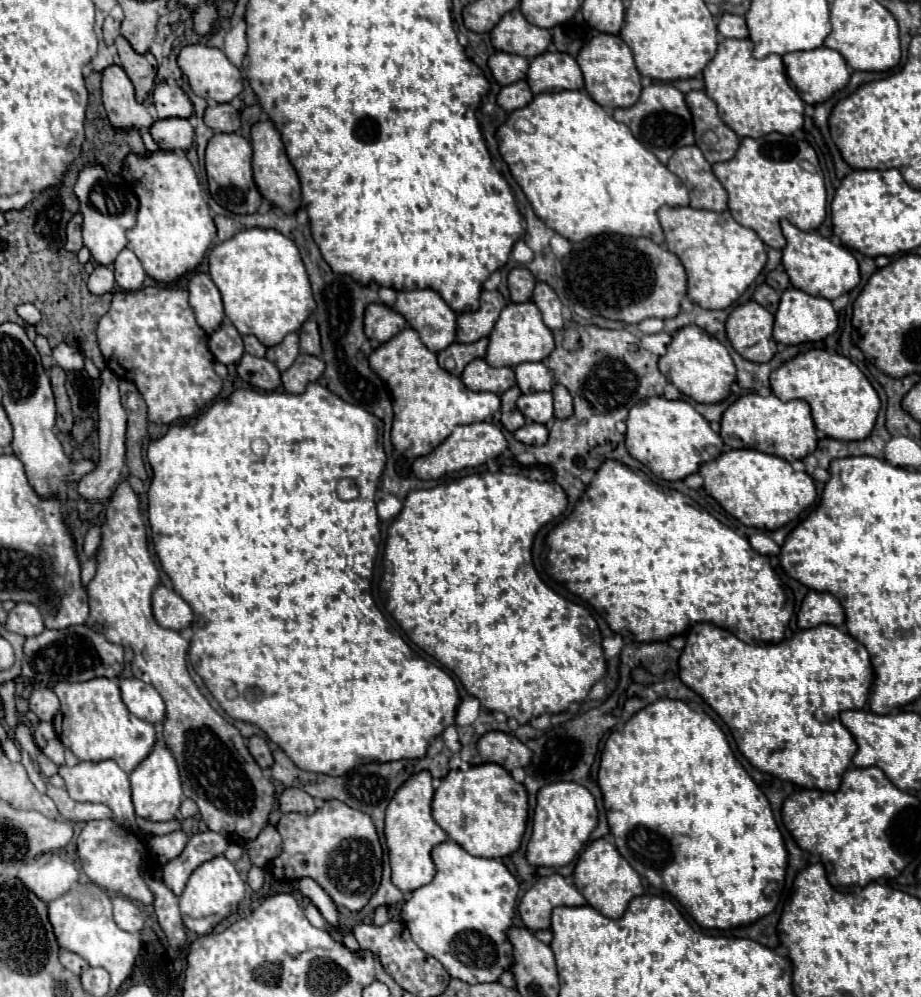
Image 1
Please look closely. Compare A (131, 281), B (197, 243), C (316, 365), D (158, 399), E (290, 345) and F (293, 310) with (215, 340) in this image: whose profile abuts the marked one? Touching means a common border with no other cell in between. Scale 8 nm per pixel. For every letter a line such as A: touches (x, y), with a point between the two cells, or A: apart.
A: apart
B: apart
C: apart
D: touches (210, 348)
E: apart
F: touches (234, 326)

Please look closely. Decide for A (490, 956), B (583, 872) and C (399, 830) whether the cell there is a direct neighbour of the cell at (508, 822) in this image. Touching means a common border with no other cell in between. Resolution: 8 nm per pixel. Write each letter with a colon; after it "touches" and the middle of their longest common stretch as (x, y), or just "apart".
A: touches (472, 854)
B: apart
C: touches (434, 818)

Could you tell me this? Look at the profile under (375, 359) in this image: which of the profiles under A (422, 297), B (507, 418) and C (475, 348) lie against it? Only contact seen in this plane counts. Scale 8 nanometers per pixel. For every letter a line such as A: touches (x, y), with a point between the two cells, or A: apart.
A: touches (422, 340)
B: touches (500, 405)
C: touches (438, 361)

